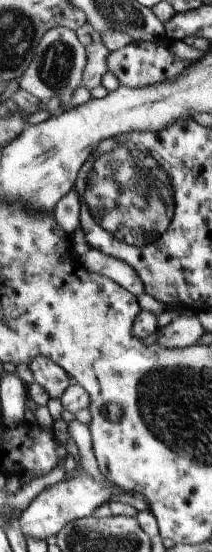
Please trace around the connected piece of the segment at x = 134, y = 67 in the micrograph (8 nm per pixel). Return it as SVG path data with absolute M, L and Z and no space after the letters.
M162 39L156 41L131 40L124 47L108 53L105 60L107 72L112 73L120 85L128 88L142 88L162 82L164 79L177 77L190 62L175 57L161 42Z

